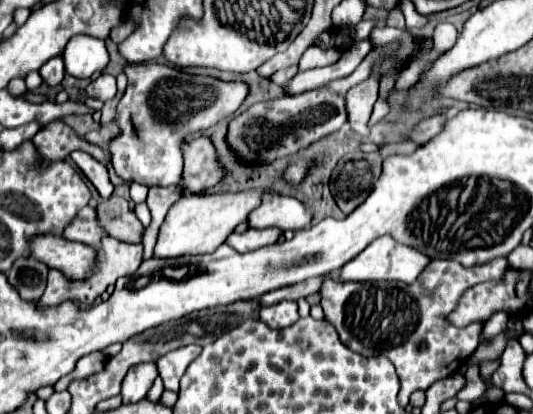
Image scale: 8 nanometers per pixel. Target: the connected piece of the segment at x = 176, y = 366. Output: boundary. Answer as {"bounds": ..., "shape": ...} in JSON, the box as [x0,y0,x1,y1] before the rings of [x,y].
{"bounds":[155,345,201,391],"shape":[[[187,345],[187,347],[179,347],[175,351],[169,351],[167,355],[163,355],[155,365],[159,369],[159,375],[165,383],[165,389],[171,391],[179,391],[179,381],[185,373],[185,369],[189,367],[189,363],[201,353],[199,345]]]}

